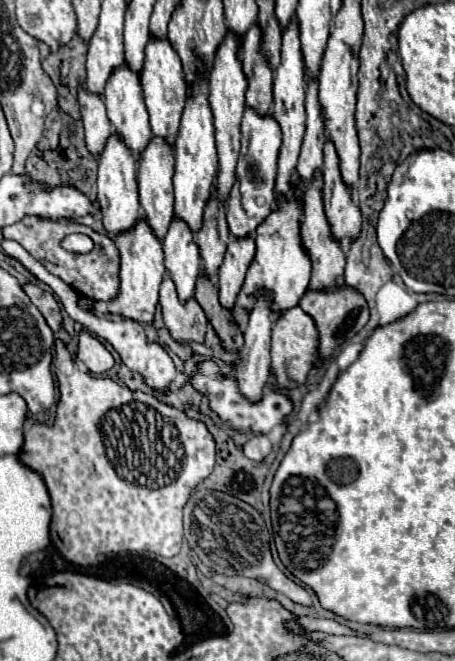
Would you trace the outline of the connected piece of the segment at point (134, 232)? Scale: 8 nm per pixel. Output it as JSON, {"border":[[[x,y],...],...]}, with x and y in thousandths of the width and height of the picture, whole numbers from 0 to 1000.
{"border":[[[305,330],[292,345],[262,351],[253,360],[253,369],[266,384],[266,411],[262,411],[266,436],[262,436],[262,445],[253,454],[244,454],[235,460],[209,457],[209,472],[218,472],[218,466],[226,466],[226,472],[262,475],[262,478],[323,490],[341,478],[341,466],[345,466],[345,454],[349,454],[349,430],[363,418],[358,369],[336,354],[336,345],[319,336],[319,330]]]}

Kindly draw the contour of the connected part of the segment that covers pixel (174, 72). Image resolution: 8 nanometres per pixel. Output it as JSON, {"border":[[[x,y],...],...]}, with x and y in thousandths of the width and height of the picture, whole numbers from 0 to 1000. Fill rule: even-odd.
{"border":[[[327,57],[319,70],[319,91],[310,106],[310,130],[319,139],[319,154],[327,166],[327,188],[336,200],[354,200],[354,206],[371,206],[385,212],[389,188],[398,179],[398,163],[407,160],[407,109],[398,100],[398,88],[376,70],[367,57]]]}

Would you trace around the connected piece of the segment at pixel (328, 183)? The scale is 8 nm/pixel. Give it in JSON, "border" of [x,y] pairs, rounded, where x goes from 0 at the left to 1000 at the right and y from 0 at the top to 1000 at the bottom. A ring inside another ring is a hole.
{"border":[[[727,212],[714,215],[714,245],[710,245],[710,306],[714,306],[714,324],[723,327],[732,357],[749,363],[754,357],[785,357],[793,348],[793,318],[776,303],[776,290],[763,284],[763,278],[749,269],[745,257],[745,236],[736,227],[736,218]]]}

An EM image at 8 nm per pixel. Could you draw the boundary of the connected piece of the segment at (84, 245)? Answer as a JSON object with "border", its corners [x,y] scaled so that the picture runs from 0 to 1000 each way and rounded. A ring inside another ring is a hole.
{"border":[[[152,354],[134,363],[134,375],[160,384],[196,384],[204,378],[204,363],[187,354]]]}

